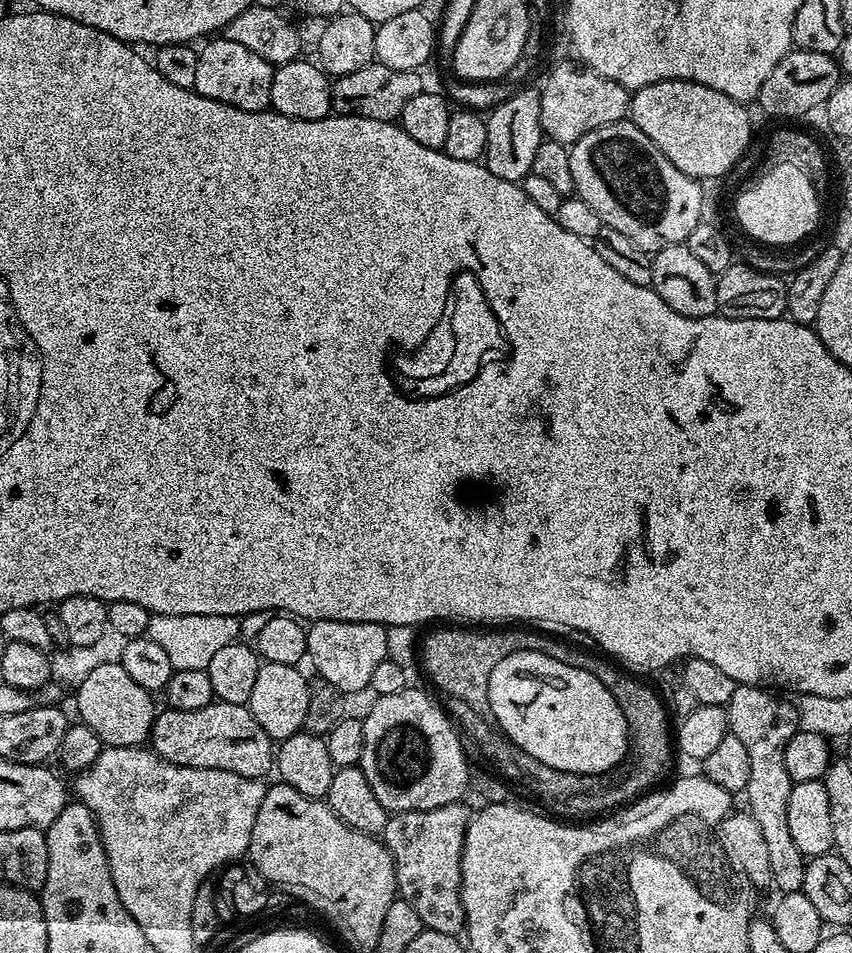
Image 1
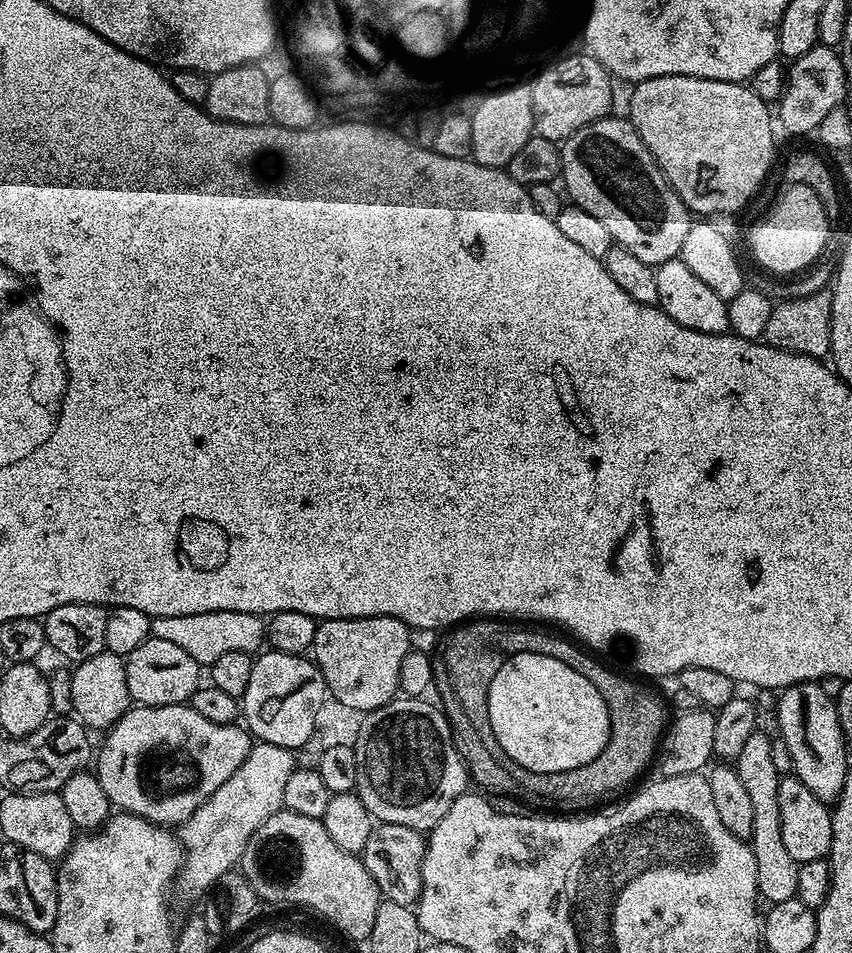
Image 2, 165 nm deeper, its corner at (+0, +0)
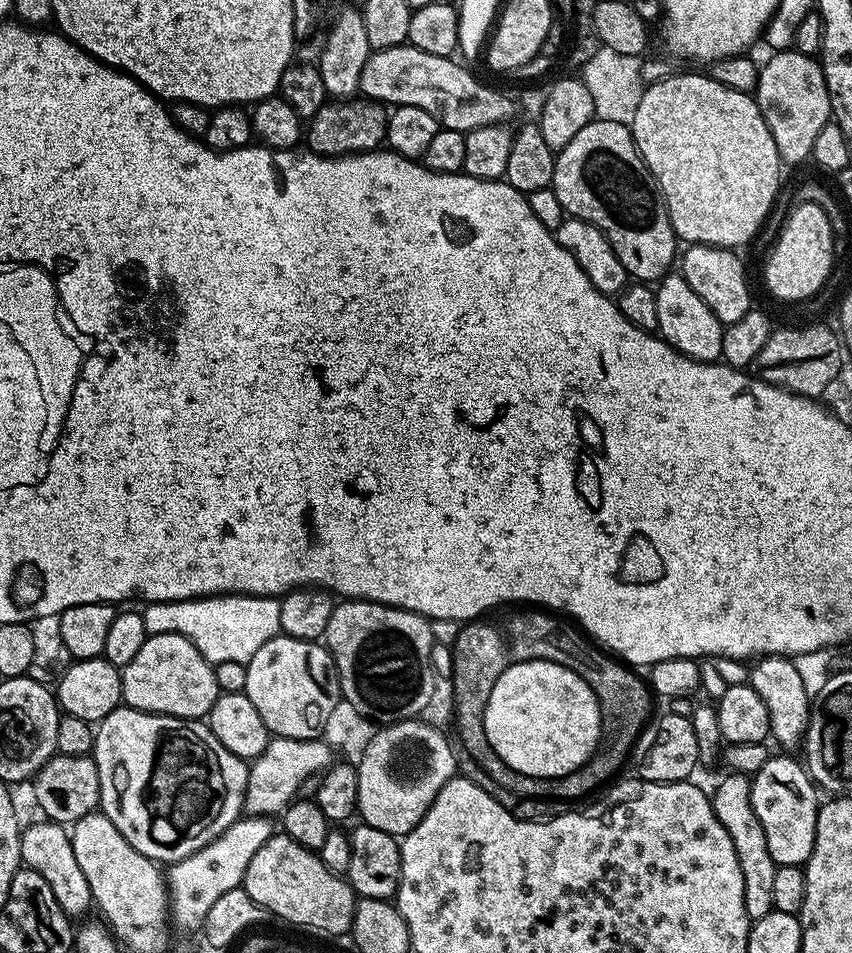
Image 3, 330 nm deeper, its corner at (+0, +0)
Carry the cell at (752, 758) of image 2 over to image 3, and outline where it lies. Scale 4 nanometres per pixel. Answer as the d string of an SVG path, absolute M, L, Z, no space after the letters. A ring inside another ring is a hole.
M729 771L728 777L711 793L712 809L730 834L730 842L734 842L734 854L738 856L738 866L742 866L742 882L746 890L746 914L749 921L766 918L766 914L774 911L774 874L778 865L770 858L770 849L766 846L766 834L762 831L762 822L752 809L750 790L752 781L742 772Z

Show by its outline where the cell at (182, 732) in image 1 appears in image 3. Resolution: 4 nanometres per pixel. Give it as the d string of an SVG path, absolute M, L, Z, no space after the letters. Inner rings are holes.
M121 706L95 725L90 755L98 766L99 811L118 826L118 834L122 834L138 854L161 865L171 866L182 858L190 858L190 854L202 850L210 840L217 840L244 812L249 765L230 754L230 750L214 738L207 723L200 720L159 716Z

